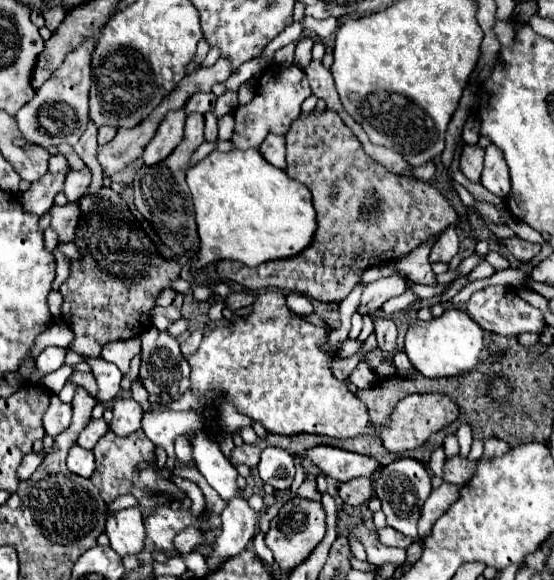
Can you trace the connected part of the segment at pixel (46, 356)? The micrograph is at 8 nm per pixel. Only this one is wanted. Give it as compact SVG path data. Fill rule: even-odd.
M48 346L44 348L38 356L36 356L36 372L30 376L32 384L38 384L38 380L42 378L42 374L46 372L54 372L64 364L64 348L56 348L56 346Z

